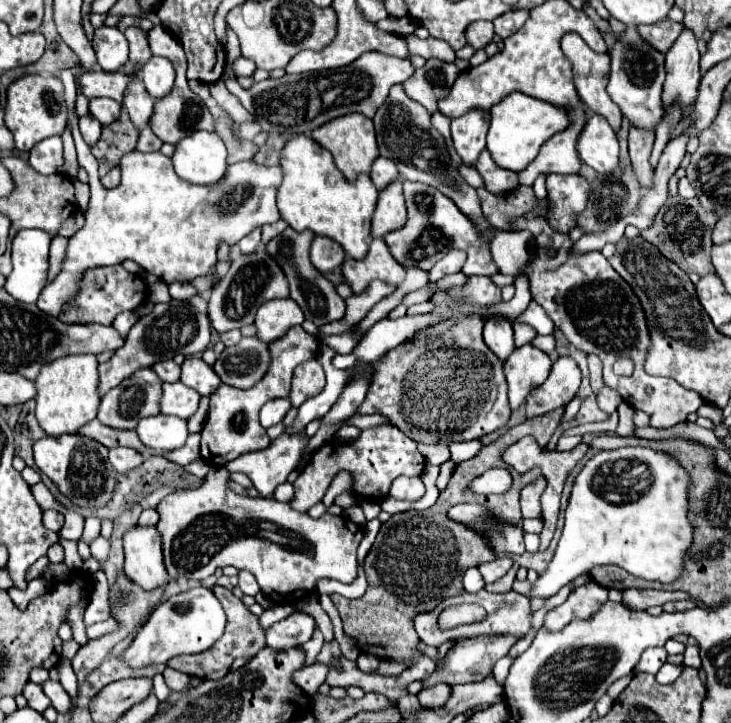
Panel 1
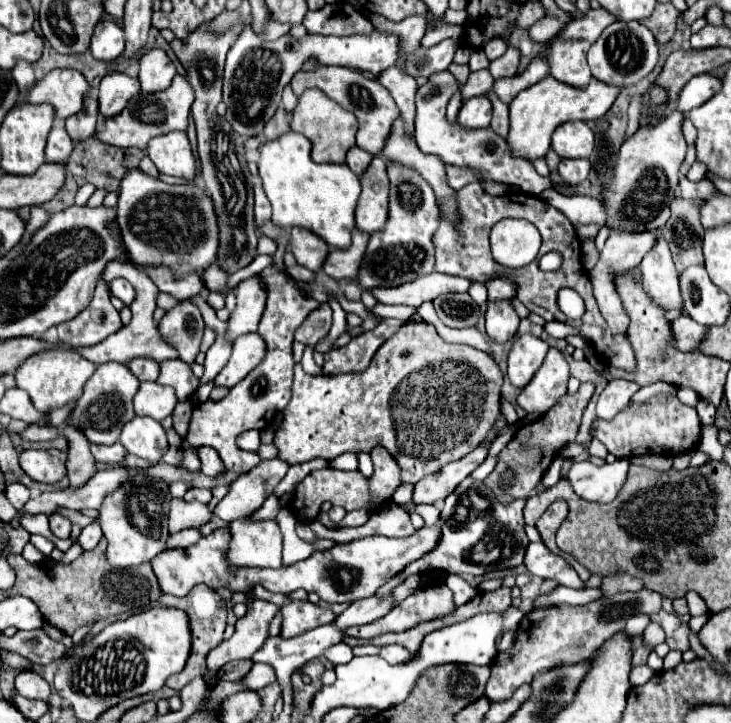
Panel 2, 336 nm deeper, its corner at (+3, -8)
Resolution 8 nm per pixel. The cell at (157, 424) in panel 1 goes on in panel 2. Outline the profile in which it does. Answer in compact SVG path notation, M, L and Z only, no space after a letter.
M136 416L124 426L120 434L120 444L124 444L130 454L148 462L158 462L168 450L166 430L160 422L146 416Z

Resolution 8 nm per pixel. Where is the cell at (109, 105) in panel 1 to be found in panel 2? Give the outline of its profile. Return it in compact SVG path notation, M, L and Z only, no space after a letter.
M108 74L100 82L100 114L104 118L118 116L128 100L140 90L138 78L130 78L126 74Z

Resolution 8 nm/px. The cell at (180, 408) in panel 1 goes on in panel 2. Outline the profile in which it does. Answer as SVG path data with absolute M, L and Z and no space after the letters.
M142 382L138 394L134 396L136 416L150 416L154 420L164 420L172 416L178 398L170 386L160 386L156 382Z

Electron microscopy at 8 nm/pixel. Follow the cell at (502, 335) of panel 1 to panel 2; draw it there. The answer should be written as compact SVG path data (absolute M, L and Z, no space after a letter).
M508 300L488 302L486 310L486 334L494 342L508 342L518 330L518 314Z

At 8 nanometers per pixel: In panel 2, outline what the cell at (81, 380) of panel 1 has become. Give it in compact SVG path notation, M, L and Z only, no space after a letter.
M60 346L60 348L52 348L50 352L40 352L40 354L34 354L32 358L28 358L28 362L24 362L20 366L20 370L16 370L16 384L18 384L18 388L28 392L34 408L46 414L50 410L76 402L82 394L84 382L94 374L94 370L96 370L96 364L82 358L72 348Z

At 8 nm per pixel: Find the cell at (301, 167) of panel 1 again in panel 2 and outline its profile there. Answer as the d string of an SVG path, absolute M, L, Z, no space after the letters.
M296 132L266 142L258 160L264 192L272 204L272 222L280 228L306 228L328 242L330 248L352 244L354 210L362 192L360 178L346 164L316 164L310 158L310 140Z

